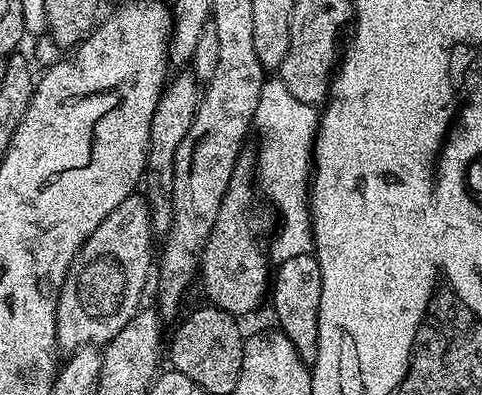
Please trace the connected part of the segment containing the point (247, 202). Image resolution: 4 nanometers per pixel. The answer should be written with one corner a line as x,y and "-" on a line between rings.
244,153
240,158
238,158
238,164
236,165
236,169
232,173
232,181
230,182
230,188
228,189
228,193
224,193
224,201
220,205
220,213
216,217
216,225
212,229
212,233
208,237
208,241
206,242
206,248
202,250
202,258
200,260
200,279
202,277
202,287
206,290
206,295
211,304
213,306
220,308
221,311
226,311
228,314
235,317
243,317
242,315
246,315
249,311
254,311
258,306
262,303
262,298
267,298
268,288
272,283
272,267
268,262
267,252
264,250
263,244
262,247
258,244
258,227
254,224
254,191
256,195
256,187
252,182
252,168
255,166
256,159
253,154

